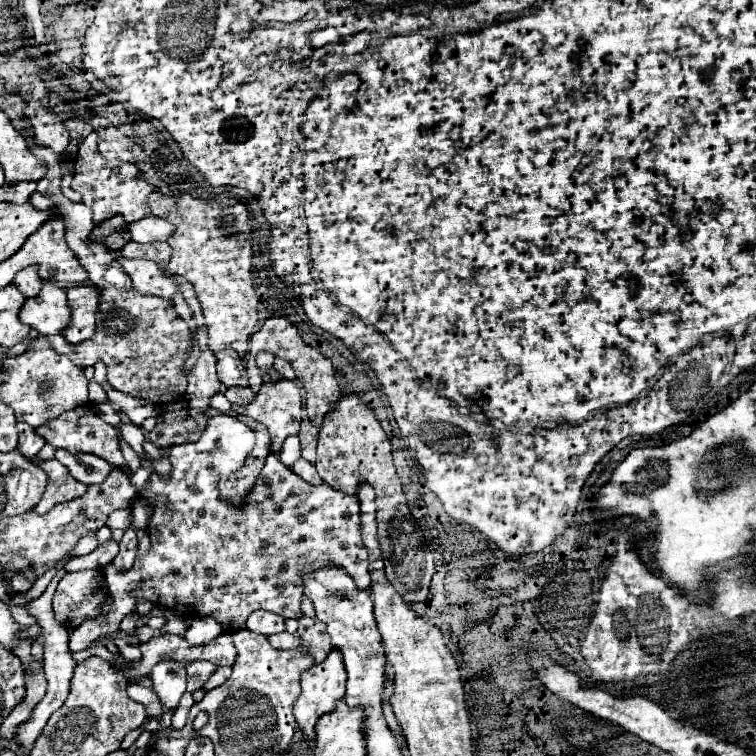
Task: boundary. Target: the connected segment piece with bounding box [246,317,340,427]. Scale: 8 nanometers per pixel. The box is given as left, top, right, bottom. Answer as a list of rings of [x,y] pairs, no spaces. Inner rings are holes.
[[[272,317],[272,319],[268,319],[264,323],[264,327],[256,335],[252,335],[250,343],[252,343],[250,345],[252,349],[250,349],[248,357],[246,357],[248,361],[252,361],[256,357],[256,353],[260,353],[260,351],[270,351],[276,357],[286,359],[292,365],[292,369],[296,371],[296,377],[302,381],[302,385],[306,389],[306,411],[308,411],[308,417],[310,417],[310,421],[316,427],[320,427],[322,421],[324,421],[324,417],[334,409],[334,405],[340,399],[340,387],[336,383],[334,367],[332,367],[330,359],[326,359],[318,349],[308,347],[300,339],[296,327],[292,323],[288,323],[288,319],[284,319],[284,317]]]

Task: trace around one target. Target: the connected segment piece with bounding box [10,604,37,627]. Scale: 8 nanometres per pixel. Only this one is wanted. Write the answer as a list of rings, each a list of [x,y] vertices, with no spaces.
[[[11,604],[10,611],[15,621],[20,623],[22,626],[30,627],[31,625],[37,624],[36,619],[31,616],[23,606]]]

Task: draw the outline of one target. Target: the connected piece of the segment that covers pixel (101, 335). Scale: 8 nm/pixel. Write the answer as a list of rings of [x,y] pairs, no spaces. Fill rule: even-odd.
[[[44,177],[42,181],[38,181],[38,193],[46,195],[54,205],[56,209],[62,213],[64,217],[64,223],[66,223],[66,243],[68,247],[74,251],[74,255],[78,257],[80,265],[88,271],[90,275],[90,281],[92,285],[100,291],[100,305],[98,305],[98,313],[102,313],[102,323],[96,325],[96,333],[88,339],[88,341],[82,341],[80,345],[70,345],[64,341],[62,335],[52,335],[50,341],[52,341],[52,347],[60,353],[60,355],[66,355],[74,365],[80,365],[82,369],[86,367],[94,367],[98,361],[102,361],[108,369],[106,373],[106,379],[108,383],[116,389],[116,391],[122,391],[122,393],[128,393],[132,397],[138,397],[138,399],[150,399],[150,403],[154,405],[164,405],[164,403],[170,403],[174,401],[176,397],[184,395],[184,389],[186,389],[186,381],[184,381],[184,371],[182,371],[182,365],[184,365],[184,357],[188,355],[188,341],[192,341],[190,337],[190,327],[186,327],[182,321],[180,321],[180,315],[174,311],[174,305],[166,299],[160,299],[160,297],[154,297],[154,295],[142,295],[138,293],[134,287],[132,287],[132,279],[124,273],[124,269],[118,265],[116,257],[108,253],[108,249],[100,243],[92,243],[88,239],[88,233],[94,229],[94,221],[92,221],[92,211],[84,205],[84,203],[72,203],[70,199],[66,199],[60,191],[60,177],[56,179],[48,179]]]

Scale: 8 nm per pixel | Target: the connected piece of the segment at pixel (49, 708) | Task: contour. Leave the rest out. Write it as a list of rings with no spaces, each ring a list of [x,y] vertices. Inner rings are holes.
[[[65,568],[58,570],[58,575],[50,581],[48,589],[42,593],[42,597],[34,599],[32,603],[26,605],[26,609],[38,619],[40,627],[42,627],[42,637],[46,641],[44,645],[44,673],[46,673],[46,681],[48,681],[48,691],[44,695],[44,699],[36,705],[36,709],[32,711],[32,721],[28,725],[24,725],[24,729],[20,729],[20,737],[16,737],[16,741],[22,745],[22,749],[30,751],[38,733],[44,729],[46,721],[50,719],[50,715],[66,701],[68,693],[70,693],[70,679],[72,679],[72,673],[74,673],[74,667],[76,667],[76,661],[68,649],[68,641],[70,641],[70,633],[68,629],[62,629],[62,625],[56,625],[56,619],[54,619],[54,613],[52,613],[52,597],[54,597],[54,591],[56,591],[56,585],[58,581],[66,574]]]

